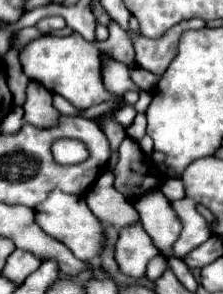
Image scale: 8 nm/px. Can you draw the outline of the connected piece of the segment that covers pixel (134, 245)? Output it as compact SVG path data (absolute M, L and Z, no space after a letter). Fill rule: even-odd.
M141 223L121 229L119 241L115 245L115 259L125 275L143 277L147 263L155 255L159 255L159 249L153 245Z

